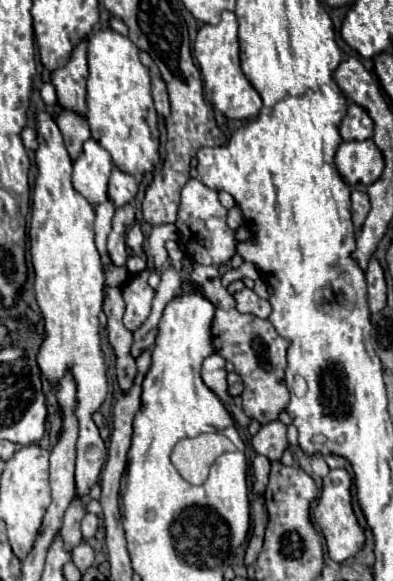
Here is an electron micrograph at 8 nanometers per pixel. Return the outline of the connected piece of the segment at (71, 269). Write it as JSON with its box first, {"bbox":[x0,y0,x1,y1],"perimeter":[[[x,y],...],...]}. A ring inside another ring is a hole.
{"bbox":[29,111,107,495],"perimeter":[[[37,111],[35,123],[39,141],[39,149],[35,151],[35,163],[39,175],[33,191],[29,243],[35,269],[35,297],[45,319],[45,339],[37,355],[37,363],[43,375],[55,385],[69,367],[77,381],[79,441],[75,483],[77,493],[83,495],[93,483],[99,481],[101,467],[107,459],[105,443],[99,435],[97,425],[91,419],[91,415],[101,407],[107,395],[107,377],[97,319],[103,305],[105,275],[101,255],[93,241],[95,211],[93,205],[71,185],[73,163],[63,143],[63,135],[47,111]]]}

